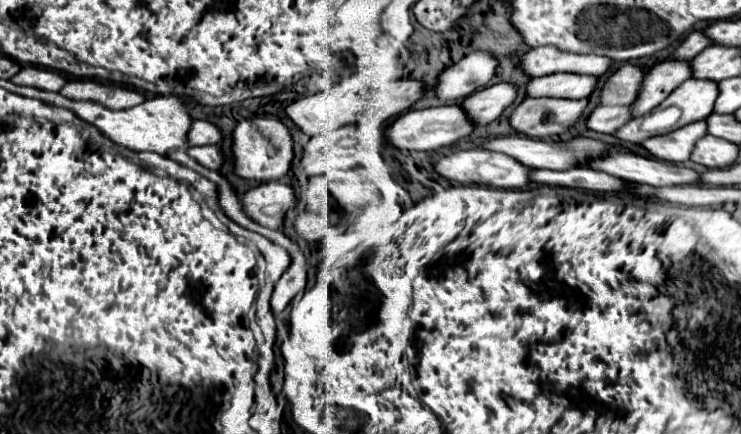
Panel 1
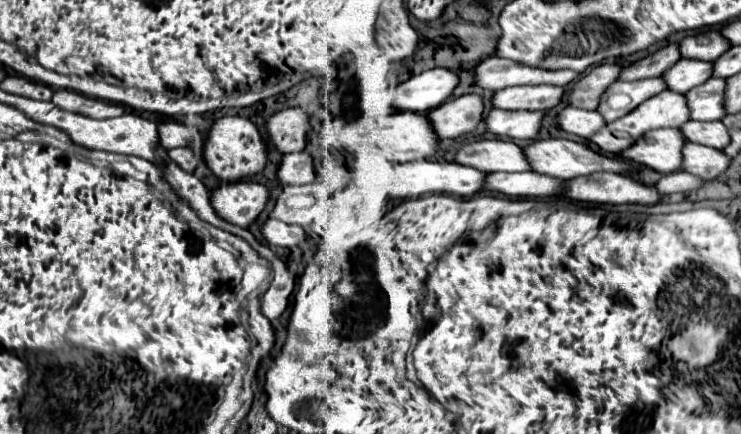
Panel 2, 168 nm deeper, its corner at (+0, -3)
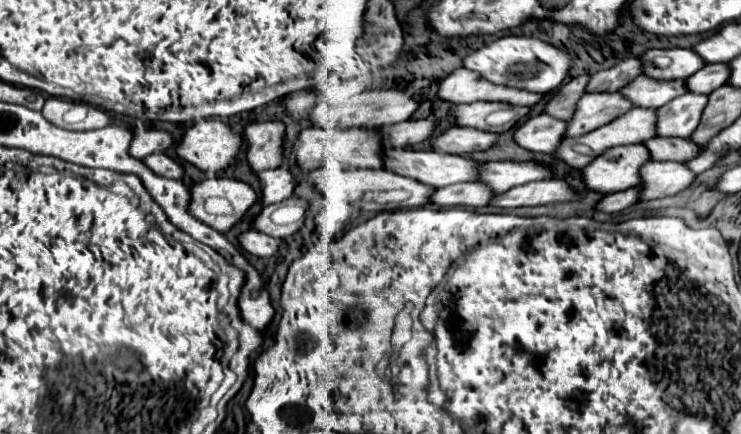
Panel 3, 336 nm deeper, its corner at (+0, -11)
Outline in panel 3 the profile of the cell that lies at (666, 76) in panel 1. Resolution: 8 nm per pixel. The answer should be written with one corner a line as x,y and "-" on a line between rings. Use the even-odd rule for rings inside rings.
588,93
578,99
574,115
566,121
566,137
584,135
598,129
604,123
610,123
618,115
630,111
630,101
622,99
620,93

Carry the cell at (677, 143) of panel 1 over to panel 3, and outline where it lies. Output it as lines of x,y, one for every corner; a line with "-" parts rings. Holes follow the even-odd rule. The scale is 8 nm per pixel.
624,145
604,151
590,165
580,169
582,183
588,191
614,193
636,187
640,183
638,169
650,161
644,145

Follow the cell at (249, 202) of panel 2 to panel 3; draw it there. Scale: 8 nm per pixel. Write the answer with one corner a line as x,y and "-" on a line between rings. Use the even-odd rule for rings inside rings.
210,177
190,187
190,213
194,213
194,217
198,217
202,223
214,227
220,233
226,233
234,223
238,223
254,201
256,193
250,185
228,177

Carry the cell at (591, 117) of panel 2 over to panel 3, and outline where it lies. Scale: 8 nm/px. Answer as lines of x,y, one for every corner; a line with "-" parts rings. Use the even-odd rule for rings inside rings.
530,115
514,129
514,141
532,153
552,153
564,139
566,123
550,115

